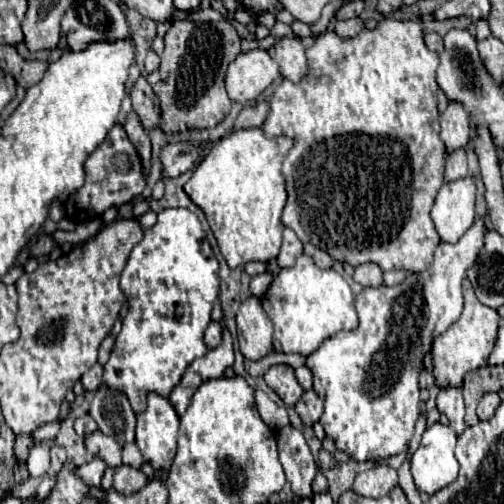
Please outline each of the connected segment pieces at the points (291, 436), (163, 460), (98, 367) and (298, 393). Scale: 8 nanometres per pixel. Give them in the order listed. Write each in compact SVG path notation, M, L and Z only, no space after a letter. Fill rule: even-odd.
M284 426L282 430L278 430L278 454L294 494L310 498L310 484L316 476L316 462L310 454L304 436L296 428Z
M158 394L148 396L148 408L146 412L140 412L136 422L136 446L144 454L144 460L152 464L154 470L158 468L170 468L174 454L176 454L176 442L178 442L178 414L174 406L168 402L168 398L162 398Z
M94 364L84 376L82 376L82 386L86 392L94 392L102 386L102 376L104 376L104 366L102 364Z
M278 364L272 366L266 374L264 374L266 384L282 398L282 402L286 406L294 406L300 398L302 398L302 386L298 384L296 376L294 376L294 368L286 366L286 364Z

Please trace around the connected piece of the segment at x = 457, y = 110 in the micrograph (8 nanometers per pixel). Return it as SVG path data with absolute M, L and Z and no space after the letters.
M448 102L446 110L440 116L442 140L448 146L448 152L466 146L470 138L470 114L460 102Z

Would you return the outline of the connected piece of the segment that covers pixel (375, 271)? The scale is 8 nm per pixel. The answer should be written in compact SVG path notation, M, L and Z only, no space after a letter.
M362 264L354 270L354 280L360 286L380 286L382 284L382 270L376 264Z

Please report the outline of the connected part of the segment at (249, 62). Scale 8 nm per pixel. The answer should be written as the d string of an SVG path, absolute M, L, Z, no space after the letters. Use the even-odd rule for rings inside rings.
M248 50L228 66L226 90L234 102L250 102L260 96L278 76L280 66L268 50Z

